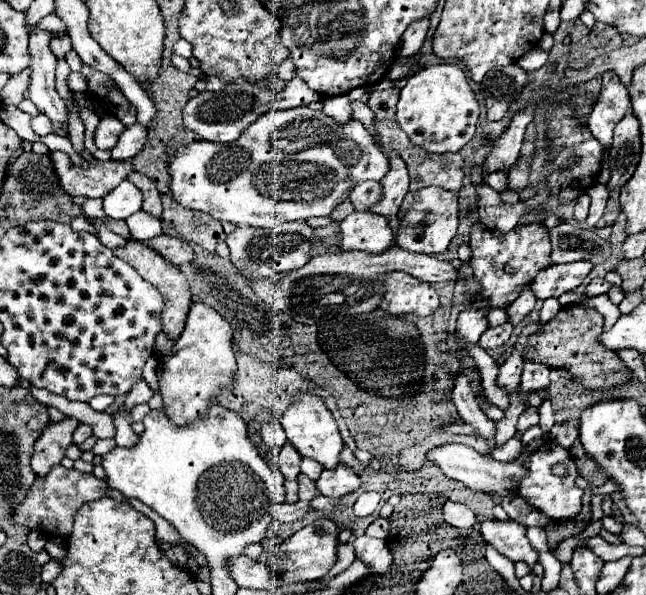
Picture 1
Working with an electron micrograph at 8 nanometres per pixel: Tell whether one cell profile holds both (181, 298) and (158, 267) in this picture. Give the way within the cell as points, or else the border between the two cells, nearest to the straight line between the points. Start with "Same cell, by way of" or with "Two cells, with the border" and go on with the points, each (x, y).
Same cell, by way of (175, 282)

